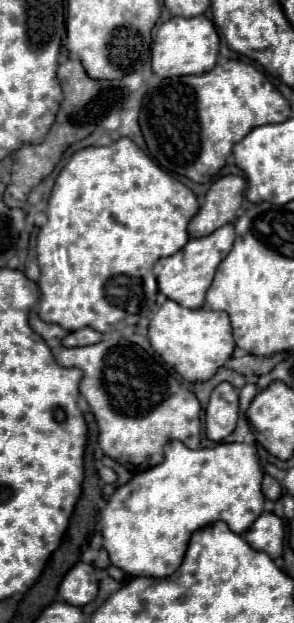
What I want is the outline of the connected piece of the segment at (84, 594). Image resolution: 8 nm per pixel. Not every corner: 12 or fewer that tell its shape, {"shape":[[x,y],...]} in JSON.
{"shape":[[77,563],[59,595],[75,605],[95,599],[99,581],[89,563]]}

